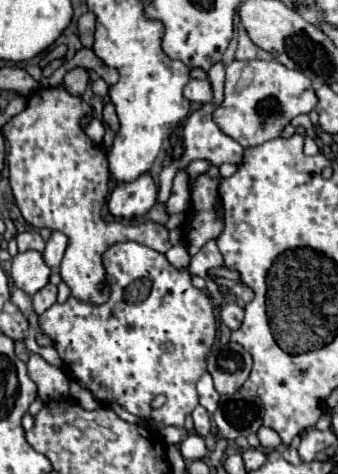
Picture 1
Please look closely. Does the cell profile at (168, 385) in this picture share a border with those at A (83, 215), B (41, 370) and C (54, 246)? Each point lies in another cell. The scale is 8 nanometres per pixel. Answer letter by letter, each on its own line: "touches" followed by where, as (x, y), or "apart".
A: touches (106, 271)
B: touches (66, 372)
C: apart

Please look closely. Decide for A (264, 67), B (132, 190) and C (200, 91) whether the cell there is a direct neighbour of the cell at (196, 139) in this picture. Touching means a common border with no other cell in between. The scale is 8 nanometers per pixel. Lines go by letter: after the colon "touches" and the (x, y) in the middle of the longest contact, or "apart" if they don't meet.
A: touches (214, 119)
B: touches (157, 192)
C: touches (212, 93)

